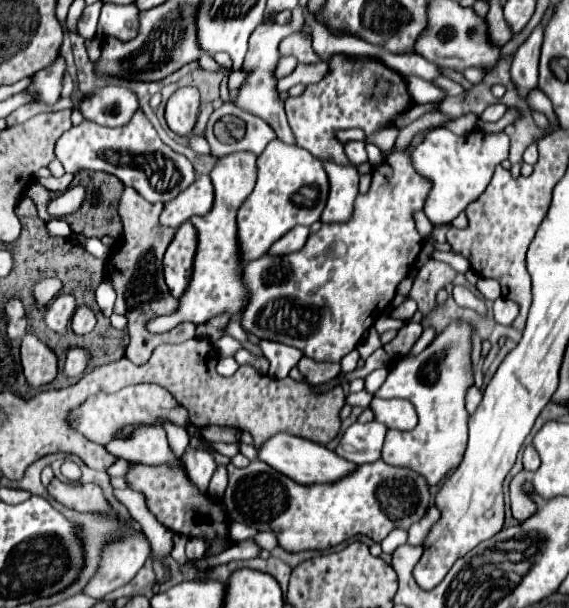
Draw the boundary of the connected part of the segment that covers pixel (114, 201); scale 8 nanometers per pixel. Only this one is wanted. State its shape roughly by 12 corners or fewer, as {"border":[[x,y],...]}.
{"border":[[79,171],[87,189],[65,217],[89,237],[123,235],[117,205],[125,185],[103,171]]}

